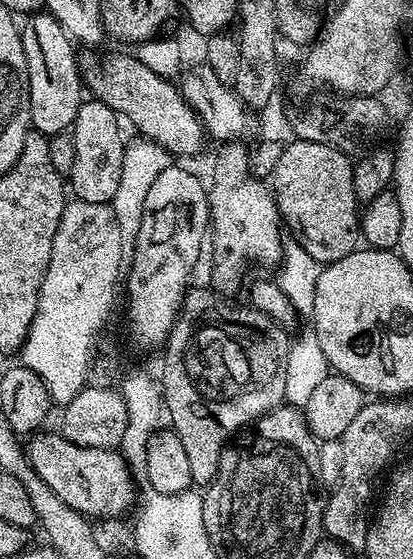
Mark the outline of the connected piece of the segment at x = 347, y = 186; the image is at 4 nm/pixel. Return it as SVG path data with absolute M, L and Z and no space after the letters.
M292 140L285 145L270 179L270 191L283 223L292 228L291 237L321 264L350 256L362 242L362 206L354 192L354 162L348 158L351 157L345 151L333 146Z

